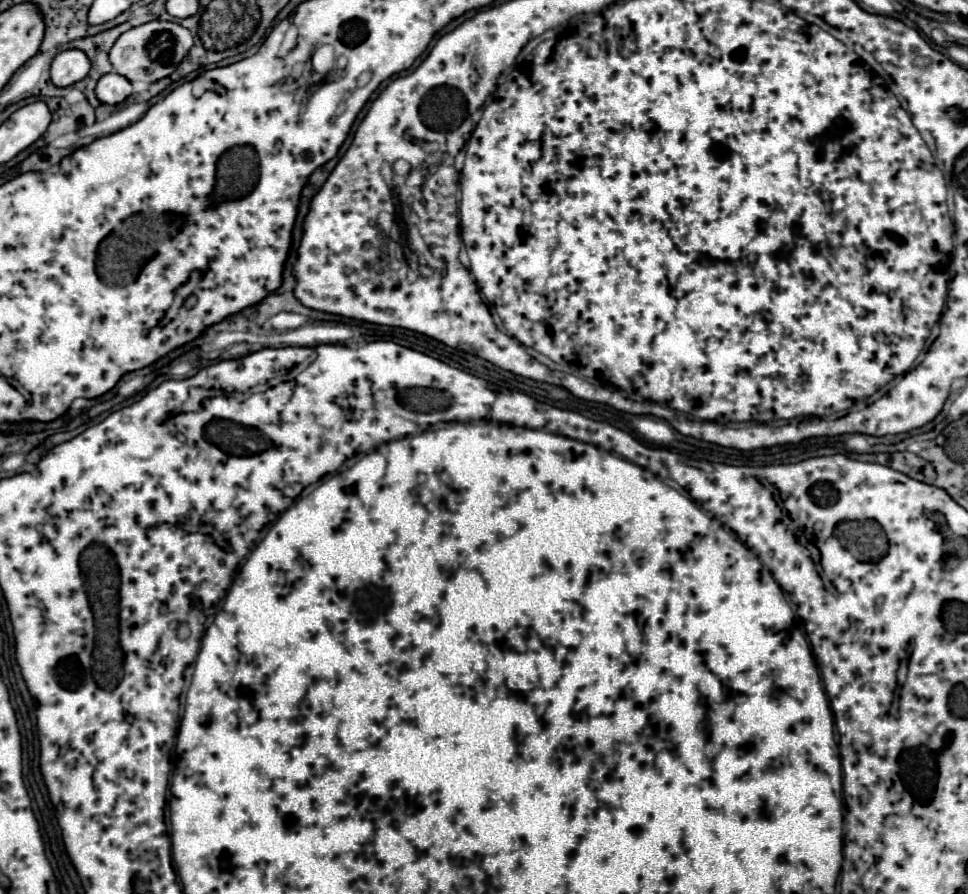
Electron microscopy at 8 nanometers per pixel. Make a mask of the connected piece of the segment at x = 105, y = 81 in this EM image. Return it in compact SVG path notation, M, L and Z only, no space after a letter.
M118 73L104 75L96 85L96 97L100 103L106 105L118 105L130 95L132 95L132 83Z

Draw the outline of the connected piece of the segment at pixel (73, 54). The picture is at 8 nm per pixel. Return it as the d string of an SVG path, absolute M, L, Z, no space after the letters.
M70 49L62 51L54 57L52 69L50 69L50 79L56 87L70 87L76 81L82 81L88 75L90 61L80 53L80 49Z

